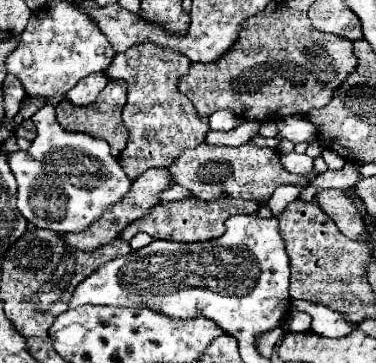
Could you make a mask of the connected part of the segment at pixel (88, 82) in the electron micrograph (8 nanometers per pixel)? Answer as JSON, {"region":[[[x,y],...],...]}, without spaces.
{"region":[[[92,73],[88,77],[84,77],[76,87],[72,87],[68,93],[66,93],[66,99],[72,103],[72,105],[78,105],[78,107],[86,107],[90,103],[96,101],[98,93],[106,87],[106,79],[104,79],[104,73]]]}

